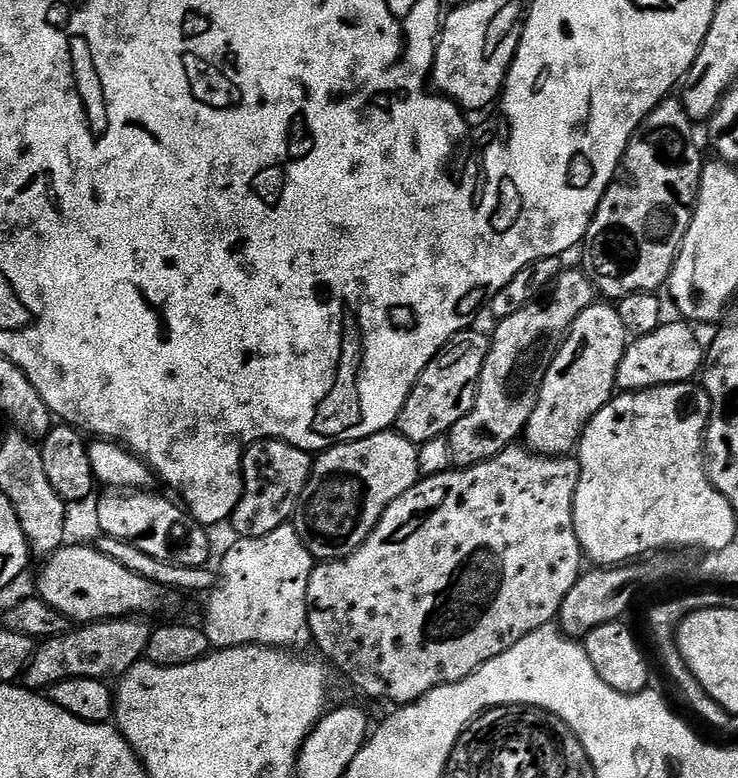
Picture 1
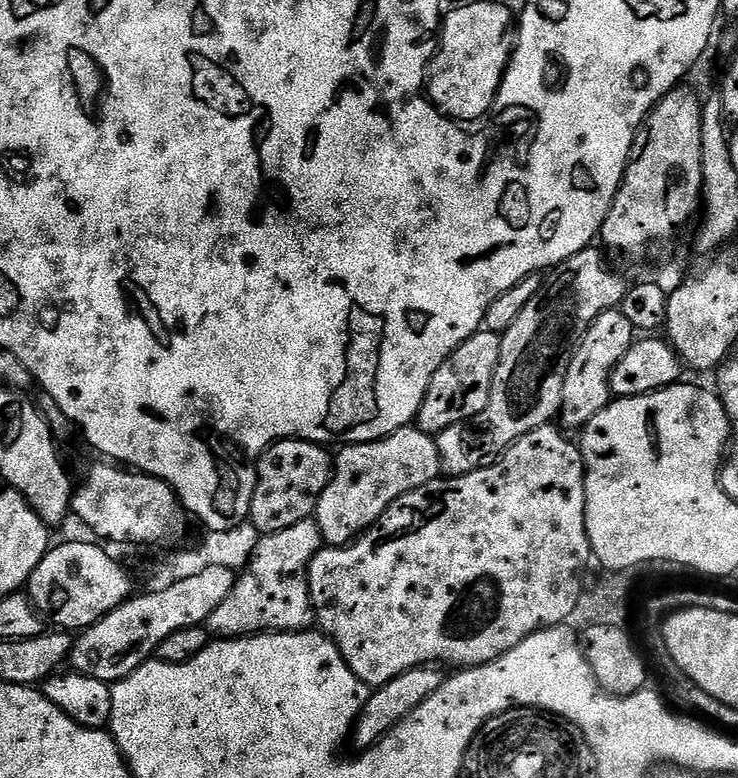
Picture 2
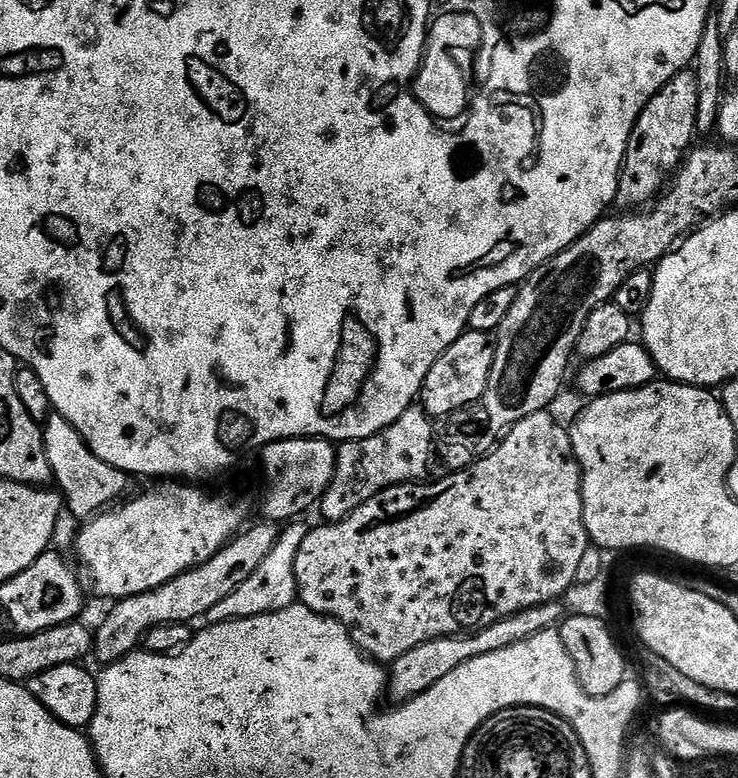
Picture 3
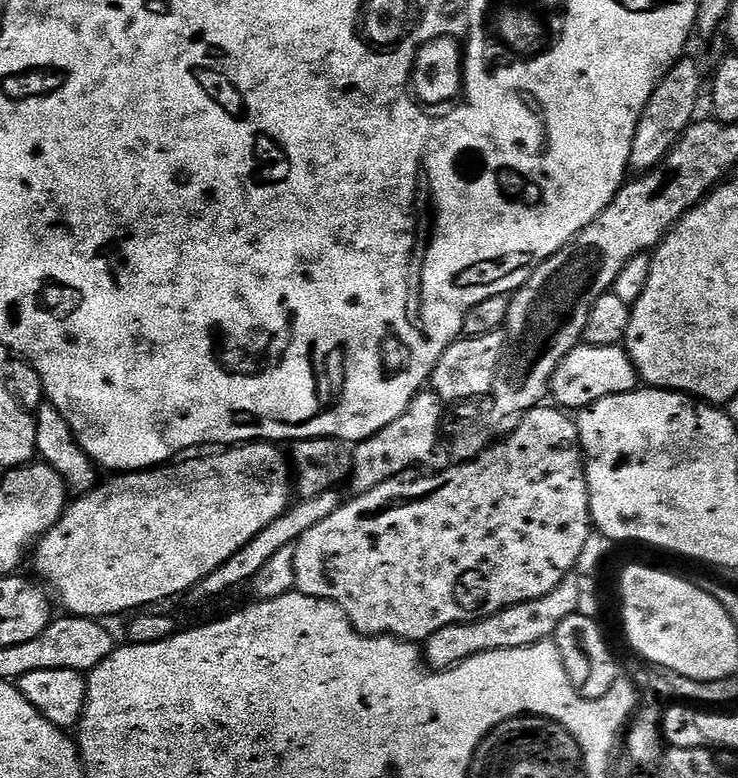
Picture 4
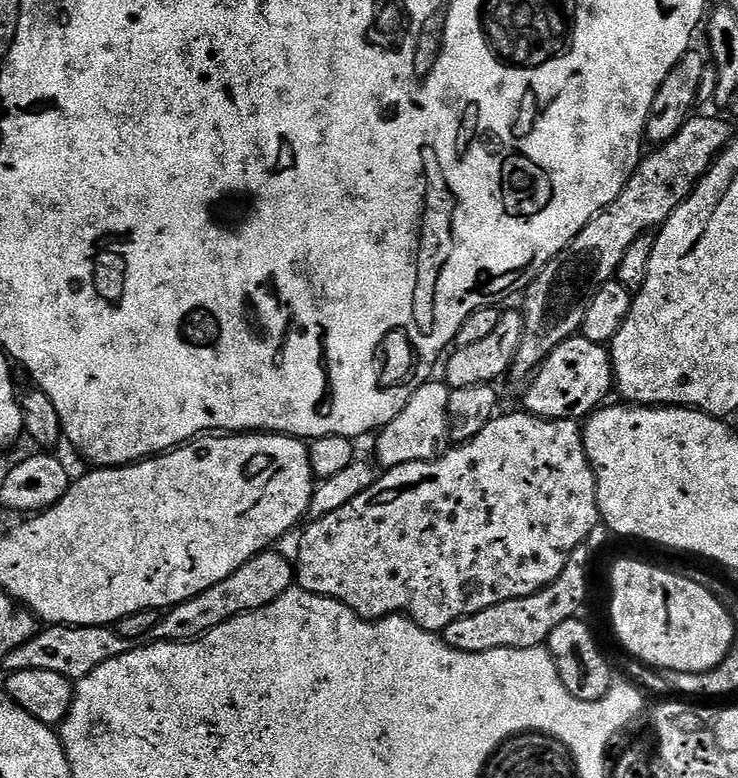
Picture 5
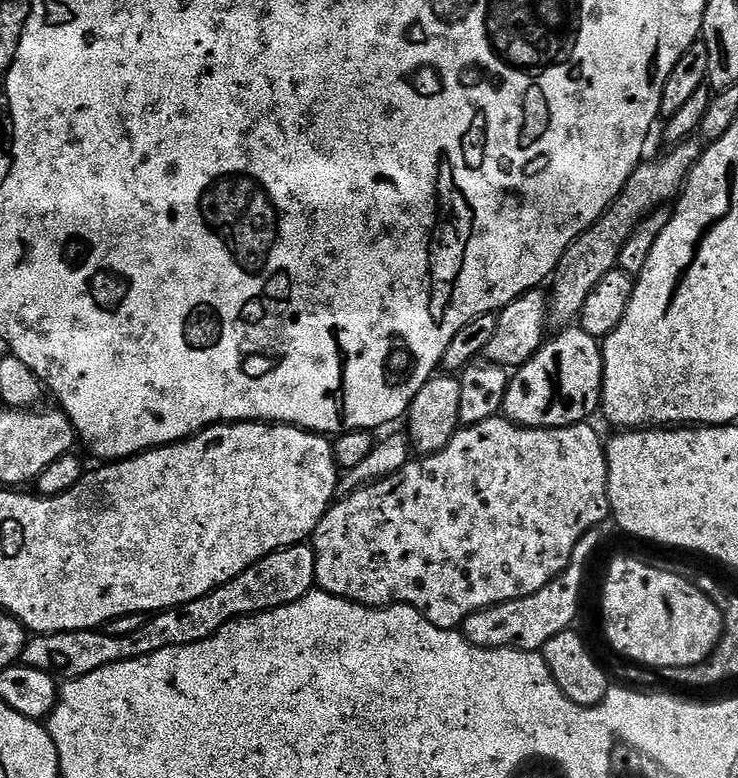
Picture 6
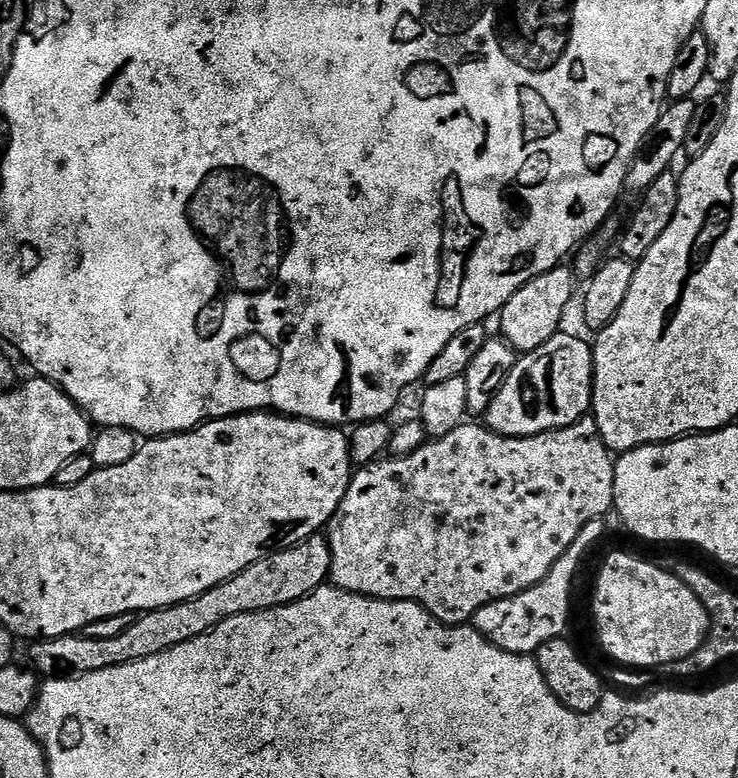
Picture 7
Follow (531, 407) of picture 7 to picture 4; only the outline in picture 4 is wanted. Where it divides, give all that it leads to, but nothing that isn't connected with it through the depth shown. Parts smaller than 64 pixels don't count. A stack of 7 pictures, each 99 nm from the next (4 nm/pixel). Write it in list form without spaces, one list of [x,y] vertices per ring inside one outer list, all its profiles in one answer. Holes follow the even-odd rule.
[[[597,344],[576,345],[566,358],[558,362],[552,375],[550,396],[561,409],[583,410],[602,398],[610,398],[614,394],[632,392],[641,383],[634,362],[630,358],[627,347],[620,344],[598,346]]]

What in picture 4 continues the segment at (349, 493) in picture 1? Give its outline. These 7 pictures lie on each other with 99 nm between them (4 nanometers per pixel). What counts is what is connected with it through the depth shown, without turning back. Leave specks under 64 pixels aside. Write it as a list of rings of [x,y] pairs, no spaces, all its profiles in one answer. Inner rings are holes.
[[[431,390],[420,391],[410,402],[402,415],[394,418],[390,426],[378,430],[368,440],[359,441],[350,452],[350,481],[352,492],[359,494],[374,490],[382,482],[395,476],[405,475],[415,464],[428,460],[436,448],[436,439],[442,436],[442,416],[440,420],[442,401]]]

